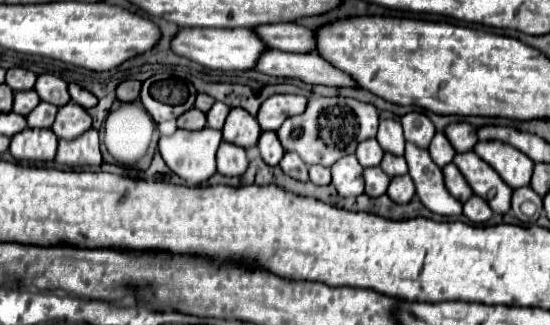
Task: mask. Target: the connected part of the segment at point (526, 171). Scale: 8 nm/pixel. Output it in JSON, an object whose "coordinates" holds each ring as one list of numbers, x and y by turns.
{"coordinates":[[499,140,477,142,473,150,507,182,507,186,521,188,529,184,533,162,529,162,529,156,525,156,521,150]]}

